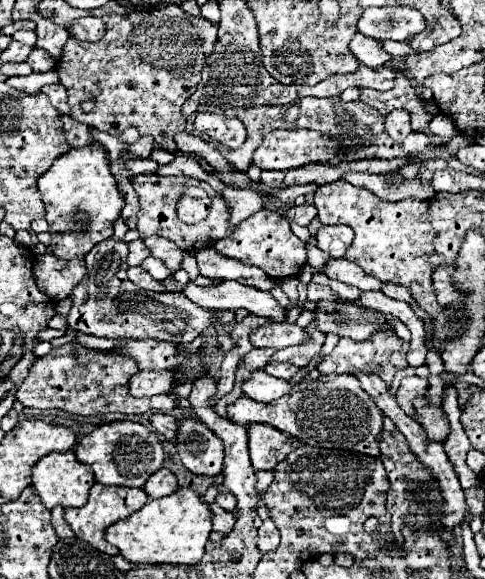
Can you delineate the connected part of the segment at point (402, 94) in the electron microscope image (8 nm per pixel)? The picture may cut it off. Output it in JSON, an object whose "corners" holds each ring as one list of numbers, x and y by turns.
{"corners":[[398,74,398,78,394,80,392,90,378,92,364,88,360,94,360,102,376,108,384,116,390,114,390,110,408,110,414,132,424,132,428,128,428,122,432,120,432,116,424,108,424,102,418,96,418,90,402,74]]}

